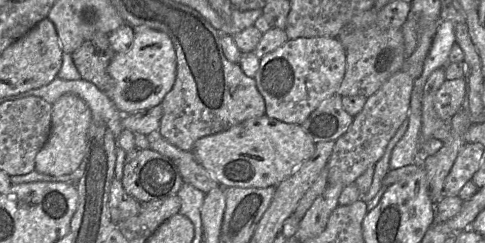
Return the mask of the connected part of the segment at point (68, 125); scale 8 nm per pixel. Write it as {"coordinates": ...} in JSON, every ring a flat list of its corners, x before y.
{"coordinates":[[73,93,59,97,52,104,50,134,35,157,34,171,50,176,63,176,76,171,84,158,91,123,91,110,82,98]]}

